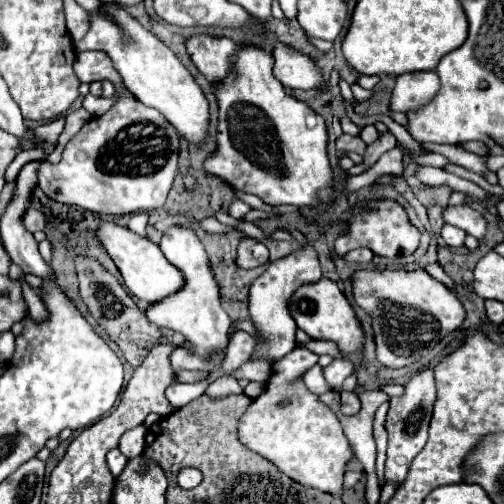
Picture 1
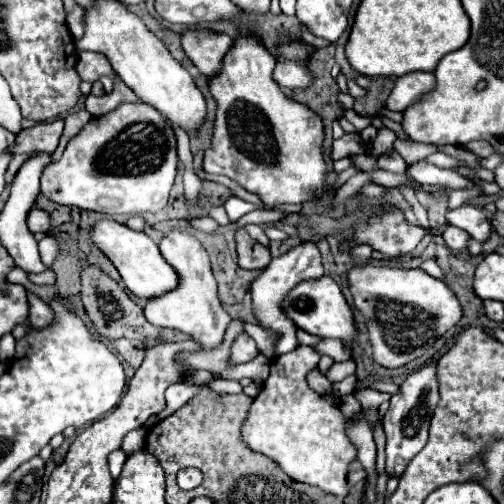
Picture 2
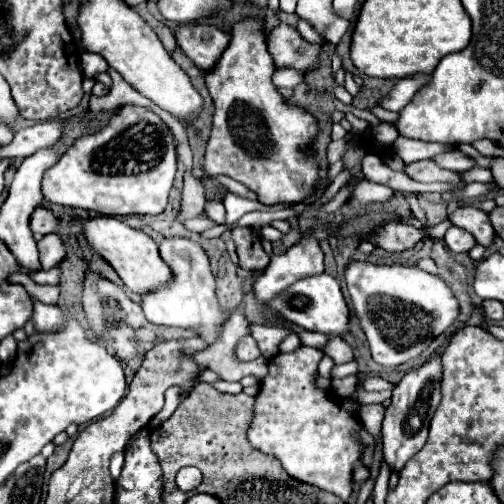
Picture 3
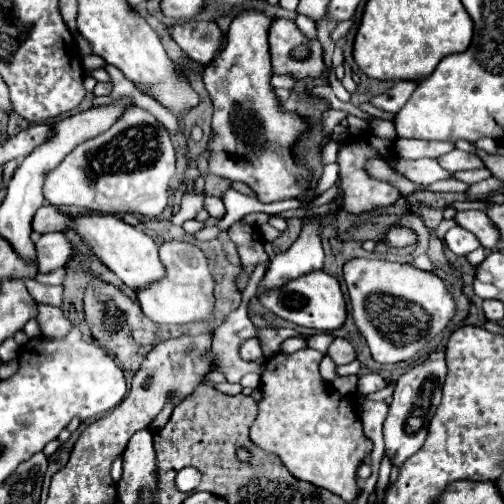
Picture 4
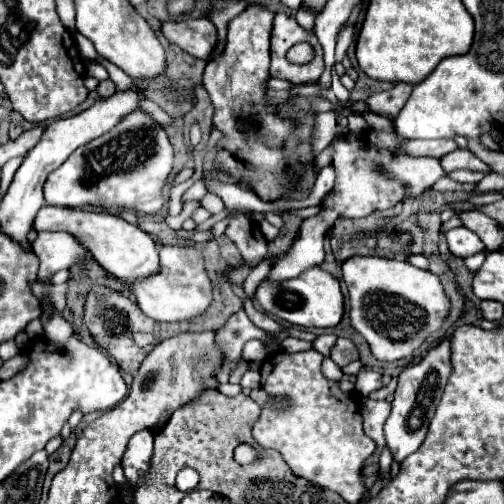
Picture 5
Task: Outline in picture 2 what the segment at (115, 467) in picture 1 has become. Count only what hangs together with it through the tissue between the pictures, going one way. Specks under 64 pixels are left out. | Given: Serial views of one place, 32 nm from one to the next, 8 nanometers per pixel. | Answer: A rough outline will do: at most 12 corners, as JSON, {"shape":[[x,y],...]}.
{"shape":[[122,450],[112,452],[110,472],[114,480],[120,476],[126,454]]}

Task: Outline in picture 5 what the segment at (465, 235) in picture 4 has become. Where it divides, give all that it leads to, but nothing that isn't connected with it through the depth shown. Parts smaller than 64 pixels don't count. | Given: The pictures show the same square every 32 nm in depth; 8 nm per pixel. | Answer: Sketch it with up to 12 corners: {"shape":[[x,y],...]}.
{"shape":[[468,228],[446,232],[450,252],[458,258],[484,252],[484,242]]}

